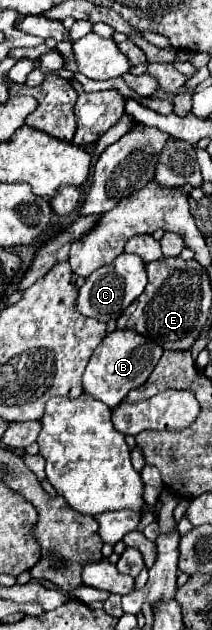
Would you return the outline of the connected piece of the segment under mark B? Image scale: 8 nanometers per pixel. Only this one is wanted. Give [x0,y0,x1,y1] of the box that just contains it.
[83,329,163,409]

